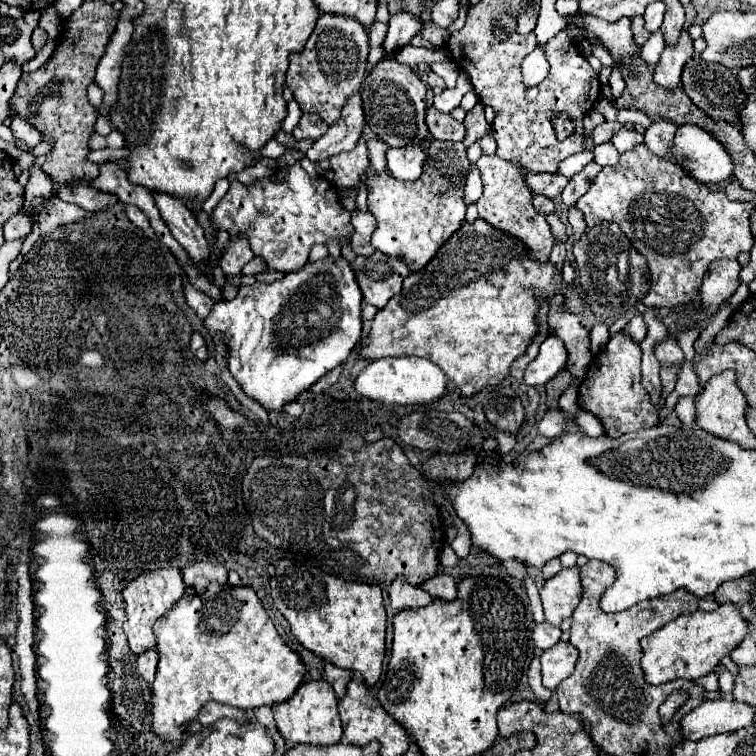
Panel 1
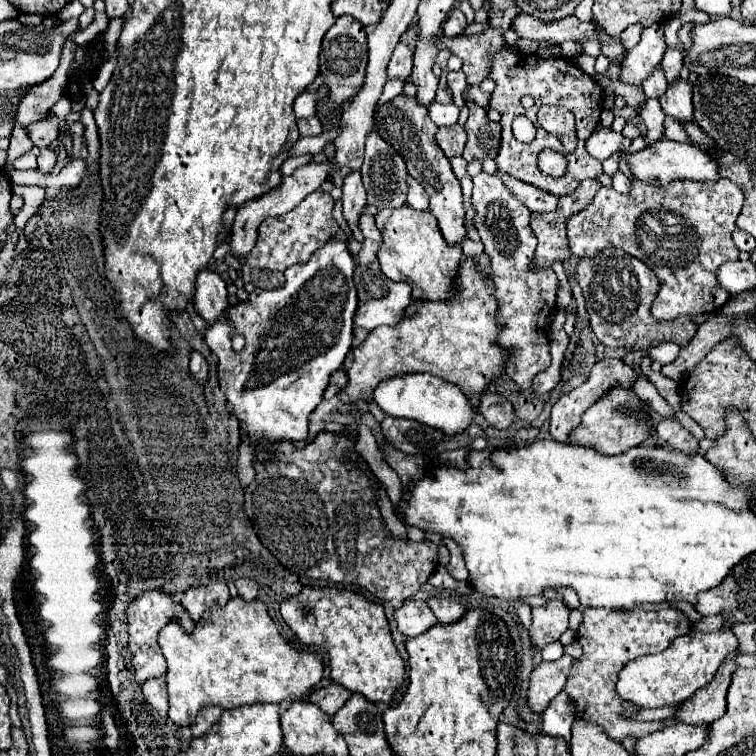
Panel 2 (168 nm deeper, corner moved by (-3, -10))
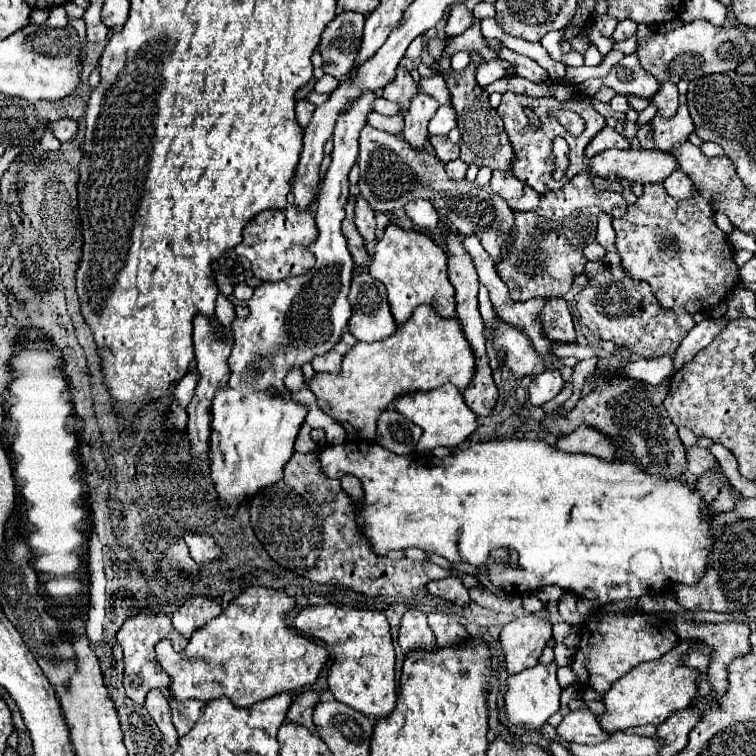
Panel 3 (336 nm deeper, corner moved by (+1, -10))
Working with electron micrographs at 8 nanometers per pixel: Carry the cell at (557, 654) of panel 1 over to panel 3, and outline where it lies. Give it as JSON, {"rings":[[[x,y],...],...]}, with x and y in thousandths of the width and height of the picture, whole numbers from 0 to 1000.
{"rings":[[[710,878],[700,886],[692,886],[671,899],[671,918],[668,918],[668,937],[671,950],[679,958],[694,960],[700,966],[713,966],[734,942],[739,942],[739,918],[742,907],[737,902],[737,878]]]}

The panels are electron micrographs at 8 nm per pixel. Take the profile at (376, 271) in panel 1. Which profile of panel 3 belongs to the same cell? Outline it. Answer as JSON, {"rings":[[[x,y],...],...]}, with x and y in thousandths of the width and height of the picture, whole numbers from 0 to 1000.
{"rings":[[[485,357],[467,365],[462,399],[467,415],[462,421],[462,439],[480,452],[496,452],[517,444],[525,437],[525,426],[517,415],[512,384]]]}

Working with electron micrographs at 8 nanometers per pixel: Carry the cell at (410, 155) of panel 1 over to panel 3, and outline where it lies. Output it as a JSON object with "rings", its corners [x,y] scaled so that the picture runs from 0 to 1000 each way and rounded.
{"rings":[[[549,262],[544,267],[538,267],[536,272],[538,286],[546,291],[549,299],[554,302],[565,302],[565,304],[575,304],[578,294],[581,294],[581,283],[573,275],[573,270],[562,262]]]}

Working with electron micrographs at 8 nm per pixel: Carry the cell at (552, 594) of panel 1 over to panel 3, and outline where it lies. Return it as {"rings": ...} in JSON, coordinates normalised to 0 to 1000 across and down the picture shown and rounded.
{"rings":[[[694,812],[671,823],[663,836],[663,852],[673,892],[710,881],[729,841],[729,823],[708,812]]]}

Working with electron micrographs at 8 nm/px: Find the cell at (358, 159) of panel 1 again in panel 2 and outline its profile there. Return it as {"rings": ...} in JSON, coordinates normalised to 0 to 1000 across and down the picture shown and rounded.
{"rings":[[[464,228],[456,241],[454,241],[454,288],[459,291],[462,302],[467,304],[467,312],[472,320],[480,320],[480,310],[475,304],[475,286],[483,275],[483,249],[478,241],[478,230],[475,228]]]}

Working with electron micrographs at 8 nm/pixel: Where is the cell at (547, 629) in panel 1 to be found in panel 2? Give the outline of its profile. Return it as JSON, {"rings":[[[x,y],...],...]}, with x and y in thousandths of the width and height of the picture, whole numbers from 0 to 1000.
{"rings":[[[731,849],[731,852],[724,852],[718,860],[716,860],[716,870],[718,873],[737,873],[745,868],[745,854],[742,849]]]}

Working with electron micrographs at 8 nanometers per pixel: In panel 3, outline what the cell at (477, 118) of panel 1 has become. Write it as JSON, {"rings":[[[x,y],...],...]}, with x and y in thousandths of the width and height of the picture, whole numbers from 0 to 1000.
{"rings":[[[620,69],[623,85],[612,95],[599,95],[591,103],[591,114],[597,122],[597,138],[604,148],[604,167],[610,172],[610,212],[618,217],[631,217],[631,220],[647,220],[649,225],[673,225],[676,212],[679,212],[679,198],[671,183],[671,175],[665,169],[665,159],[660,151],[649,143],[647,127],[636,119],[636,114],[628,108],[628,95],[631,90],[642,82],[631,69]]]}

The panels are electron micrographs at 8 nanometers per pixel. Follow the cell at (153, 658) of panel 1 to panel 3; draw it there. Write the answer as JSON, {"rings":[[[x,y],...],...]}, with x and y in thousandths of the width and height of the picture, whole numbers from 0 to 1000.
{"rings":[[[208,910],[200,913],[200,915],[194,918],[194,923],[192,923],[192,937],[194,937],[194,942],[200,944],[200,950],[205,952],[208,963],[213,966],[216,979],[218,979],[221,984],[231,984],[231,987],[234,987],[237,974],[234,974],[234,966],[231,966],[231,960],[229,960],[229,955],[226,955],[226,937],[224,937],[224,929],[221,929],[221,923],[216,921],[216,915],[208,913]]]}

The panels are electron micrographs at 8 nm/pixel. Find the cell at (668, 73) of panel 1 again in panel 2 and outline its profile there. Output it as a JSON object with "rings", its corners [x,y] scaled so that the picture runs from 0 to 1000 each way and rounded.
{"rings":[[[896,106],[882,116],[882,122],[872,130],[872,138],[880,153],[893,156],[898,164],[917,161],[917,138],[914,138],[914,111],[906,106]]]}

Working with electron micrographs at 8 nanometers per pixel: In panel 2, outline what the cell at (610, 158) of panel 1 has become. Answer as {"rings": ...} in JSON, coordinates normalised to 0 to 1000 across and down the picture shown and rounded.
{"rings":[[[816,228],[816,230],[811,233],[811,249],[813,249],[816,254],[821,254],[821,257],[829,257],[829,254],[835,251],[835,238],[832,238],[824,228]]]}

